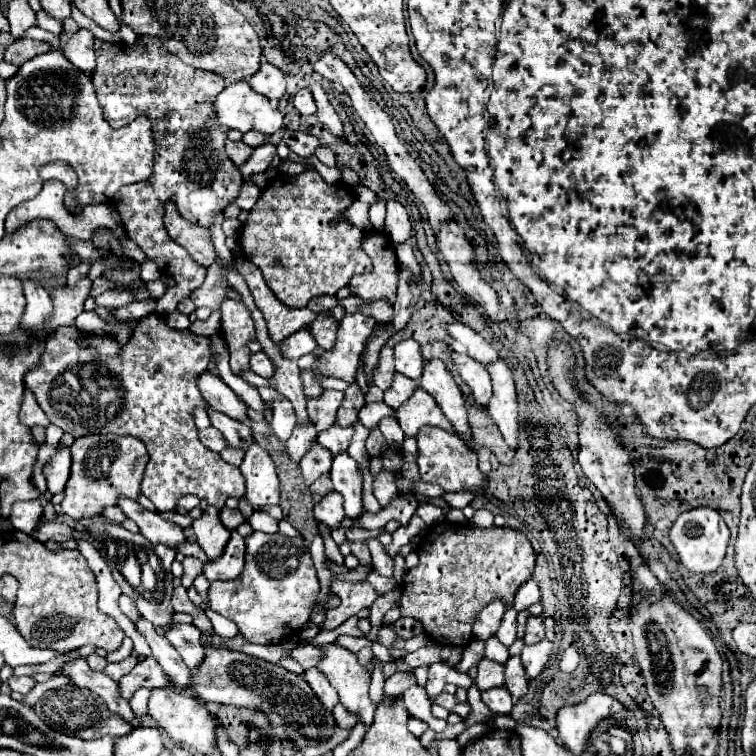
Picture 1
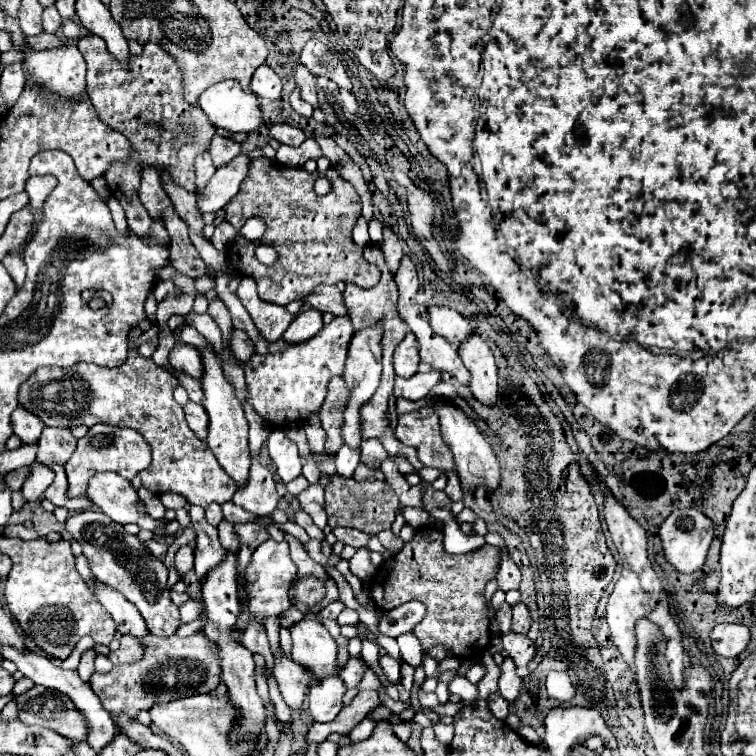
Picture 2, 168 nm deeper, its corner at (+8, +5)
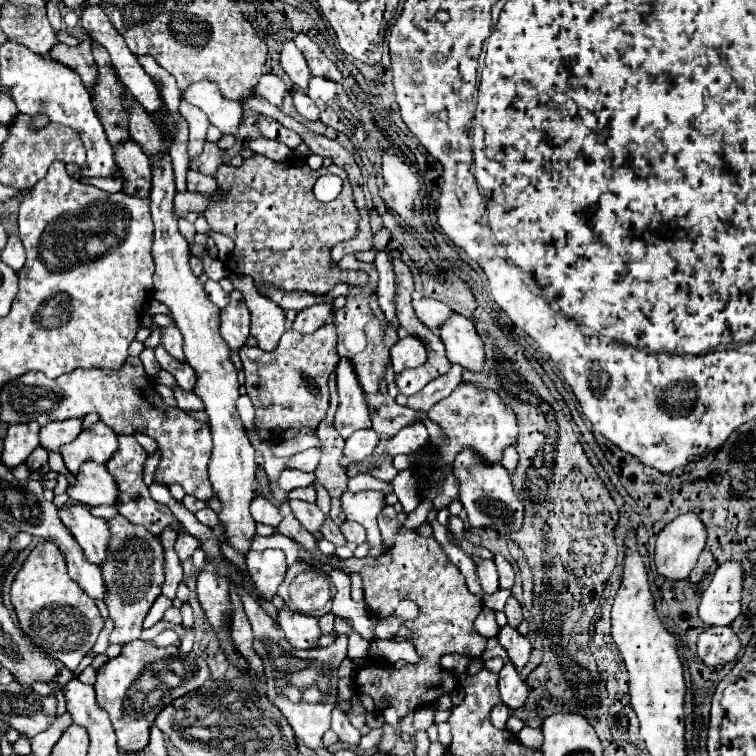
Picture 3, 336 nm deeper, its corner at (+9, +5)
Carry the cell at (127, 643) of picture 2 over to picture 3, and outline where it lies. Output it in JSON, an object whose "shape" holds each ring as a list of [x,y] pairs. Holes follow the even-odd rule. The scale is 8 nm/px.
{"shape":[[[121,514],[111,518],[107,524],[111,532],[111,540],[109,540],[111,554],[103,562],[101,572],[103,572],[103,580],[107,588],[105,604],[109,610],[109,618],[115,622],[109,642],[127,644],[141,636],[143,618],[147,616],[155,598],[161,594],[161,586],[165,582],[165,574],[163,574],[165,554],[157,536],[147,532],[143,526],[131,524]]]}

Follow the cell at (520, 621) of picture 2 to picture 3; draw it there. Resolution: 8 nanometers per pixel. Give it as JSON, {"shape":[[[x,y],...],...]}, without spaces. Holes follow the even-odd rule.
{"shape":[[[511,596],[505,604],[505,616],[507,616],[507,622],[509,626],[519,626],[519,622],[523,620],[523,612],[521,612],[521,604]]]}

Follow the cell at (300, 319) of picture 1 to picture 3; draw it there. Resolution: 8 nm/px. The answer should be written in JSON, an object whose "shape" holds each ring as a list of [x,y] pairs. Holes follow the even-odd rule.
{"shape":[[[231,276],[233,286],[243,294],[251,312],[251,336],[261,350],[275,350],[285,332],[285,312],[269,298],[259,296],[255,282],[249,276]]]}

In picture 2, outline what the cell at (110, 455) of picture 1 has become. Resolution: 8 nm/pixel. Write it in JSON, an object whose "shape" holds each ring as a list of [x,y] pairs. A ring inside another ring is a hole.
{"shape":[[[96,424],[88,430],[84,438],[78,440],[78,448],[66,464],[68,476],[68,498],[84,496],[88,482],[98,472],[116,472],[118,476],[132,480],[142,468],[148,468],[152,460],[152,450],[144,436],[132,428],[108,428],[106,424]]]}

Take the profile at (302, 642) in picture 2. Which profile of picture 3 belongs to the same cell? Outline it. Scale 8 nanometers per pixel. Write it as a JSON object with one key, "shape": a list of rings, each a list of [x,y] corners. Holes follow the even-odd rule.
{"shape":[[[283,606],[277,612],[277,624],[285,632],[287,640],[295,648],[315,648],[317,638],[321,636],[317,618],[305,616],[301,612],[293,612],[289,606]]]}

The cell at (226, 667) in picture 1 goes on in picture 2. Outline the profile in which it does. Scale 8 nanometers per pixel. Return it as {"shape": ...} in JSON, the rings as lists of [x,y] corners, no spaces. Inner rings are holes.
{"shape":[[[192,634],[186,638],[148,636],[142,660],[134,664],[114,666],[108,674],[92,674],[90,684],[102,700],[102,706],[112,714],[126,714],[136,718],[138,710],[150,710],[156,702],[170,702],[192,694],[210,694],[220,686],[220,648],[208,640],[206,634]]]}

